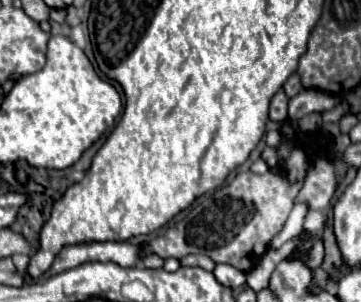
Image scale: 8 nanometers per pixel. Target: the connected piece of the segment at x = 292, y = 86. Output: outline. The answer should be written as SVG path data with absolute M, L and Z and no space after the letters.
M294 73L294 75L290 75L290 77L286 79L286 83L284 83L284 91L286 91L286 95L288 95L288 97L298 95L302 89L304 89L304 87L300 85L300 79L298 79L298 75L296 75L296 73Z

